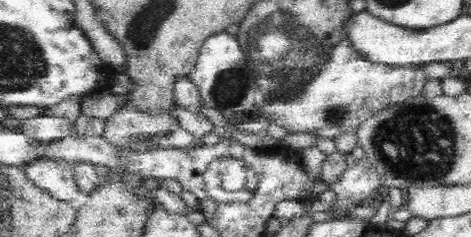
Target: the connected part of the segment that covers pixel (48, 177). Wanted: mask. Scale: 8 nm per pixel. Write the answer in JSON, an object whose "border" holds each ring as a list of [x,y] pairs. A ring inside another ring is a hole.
{"border":[[[40,160],[25,170],[27,178],[52,197],[63,202],[78,199],[81,191],[73,176],[73,165],[64,161]]]}

